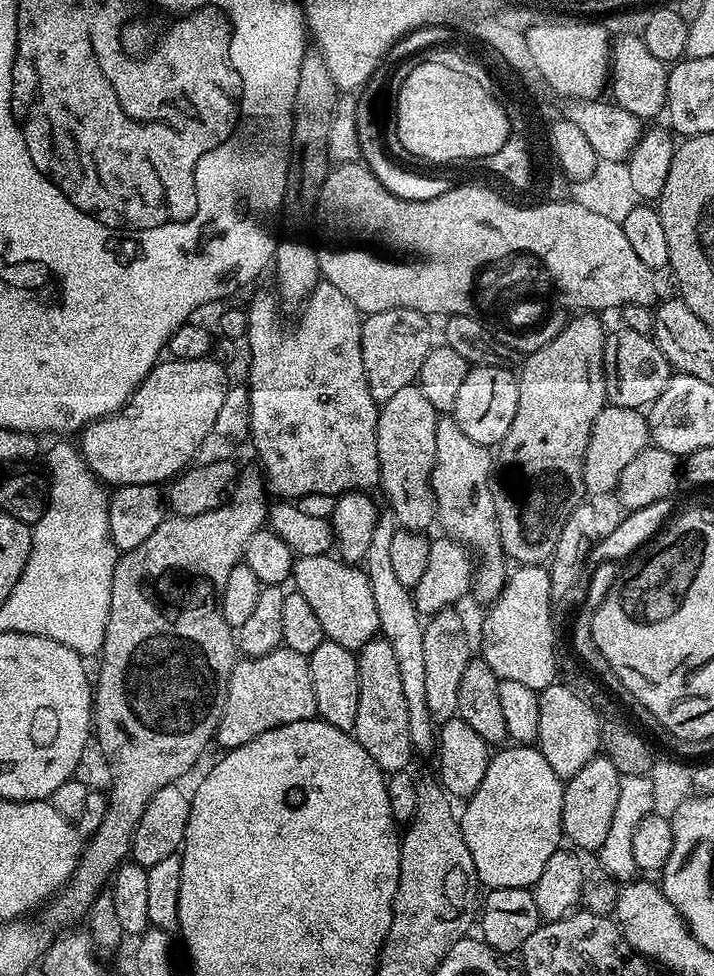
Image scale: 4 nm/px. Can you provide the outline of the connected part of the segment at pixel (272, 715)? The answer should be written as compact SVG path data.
M281 646L270 654L237 659L230 674L226 706L214 740L217 745L221 744L221 749L231 750L258 738L266 730L315 716L314 682L308 657Z

